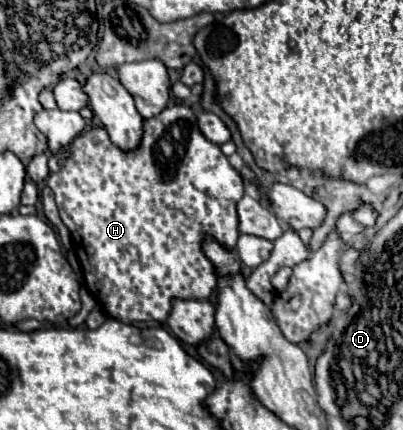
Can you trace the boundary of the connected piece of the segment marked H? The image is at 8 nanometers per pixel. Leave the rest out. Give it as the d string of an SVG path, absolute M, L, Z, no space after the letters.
M175 104L165 108L161 114L143 120L143 138L141 144L133 150L133 152L123 152L119 150L107 130L103 126L99 128L91 128L87 132L83 132L81 136L77 136L71 146L69 146L69 156L63 160L59 172L49 174L47 178L47 186L53 190L61 220L67 224L71 238L73 238L73 246L75 246L75 254L81 260L81 268L83 268L83 276L85 276L85 284L89 286L91 296L95 298L95 302L99 304L101 310L105 310L105 314L113 320L121 320L123 324L133 324L133 322L141 322L141 320L157 320L157 322L165 322L171 310L171 300L173 298L195 298L195 300L207 300L215 288L217 288L217 270L213 268L213 262L205 256L203 252L203 240L207 236L211 236L213 240L217 240L225 250L229 252L237 252L237 236L239 236L239 220L237 220L237 202L241 200L241 196L245 194L245 188L241 184L239 174L233 170L233 166L227 162L227 158L221 154L219 146L209 142L197 128L197 118L193 114L191 108L183 106L183 104Z

